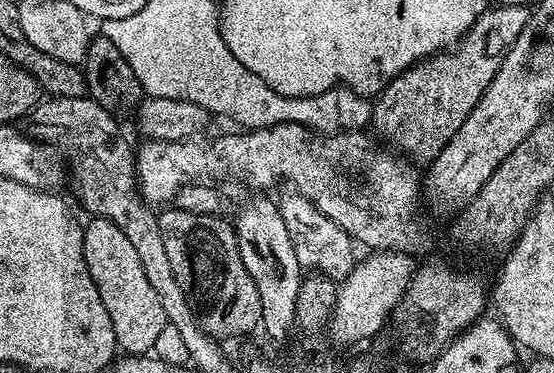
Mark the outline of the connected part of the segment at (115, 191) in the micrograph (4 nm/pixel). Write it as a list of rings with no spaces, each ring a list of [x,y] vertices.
[[[88,95],[52,96],[32,108],[28,118],[29,133],[34,140],[43,141],[66,153],[82,205],[92,216],[113,220],[123,229],[137,251],[150,284],[159,295],[167,297],[170,291],[179,291],[179,282],[177,277],[173,277],[169,253],[165,253],[158,214],[143,199],[138,189],[134,146],[131,147],[116,119],[114,112],[105,109]]]

